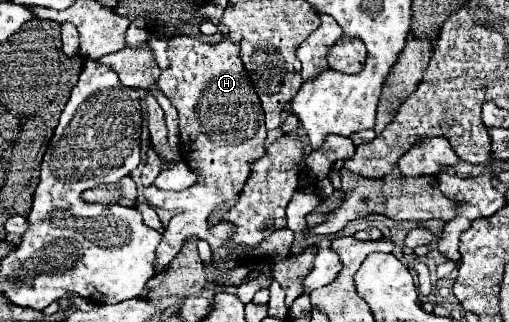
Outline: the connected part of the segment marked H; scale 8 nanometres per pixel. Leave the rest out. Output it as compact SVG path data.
M173 37L167 49L171 67L161 73L157 87L169 97L179 113L181 149L187 149L187 163L197 169L199 181L189 187L185 211L175 215L165 227L157 247L155 273L165 271L189 237L203 237L209 229L207 217L219 205L233 201L245 183L237 179L249 177L249 161L265 153L265 117L261 101L239 61L239 45L223 37L219 43L201 43L193 37Z

